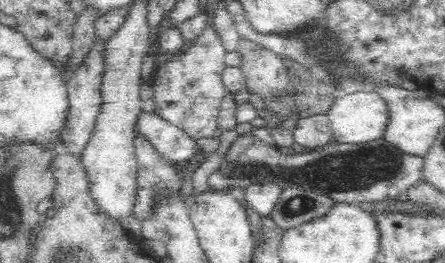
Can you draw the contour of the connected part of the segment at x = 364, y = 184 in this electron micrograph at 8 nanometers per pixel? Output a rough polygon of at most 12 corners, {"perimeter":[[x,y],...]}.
{"perimeter":[[383,136],[310,152],[257,139],[209,190],[307,185],[358,206],[403,196],[424,157]]}

